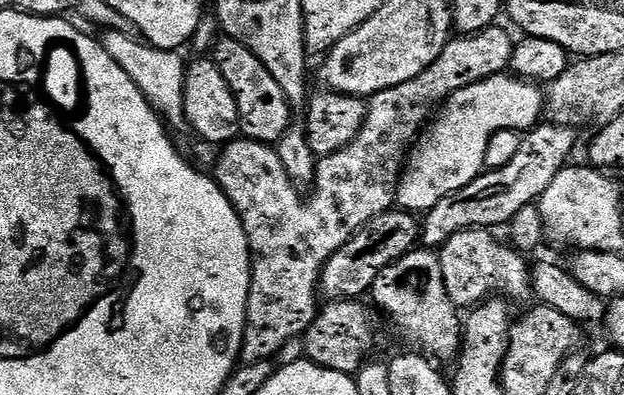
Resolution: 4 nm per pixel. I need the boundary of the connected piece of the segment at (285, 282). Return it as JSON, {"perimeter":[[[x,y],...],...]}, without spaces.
{"perimeter":[[[492,26],[471,35],[456,35],[448,40],[439,57],[425,70],[421,70],[421,74],[417,74],[417,78],[409,78],[409,82],[401,82],[401,86],[381,90],[376,96],[370,97],[363,129],[355,135],[354,142],[347,144],[339,152],[322,157],[316,163],[315,182],[310,189],[312,192],[308,200],[303,200],[299,193],[302,191],[295,181],[291,180],[278,151],[272,145],[246,138],[236,138],[230,144],[222,145],[220,152],[223,153],[215,164],[213,179],[234,206],[239,220],[243,223],[247,245],[251,248],[247,321],[239,355],[242,363],[274,361],[275,355],[290,340],[298,341],[303,333],[309,330],[321,307],[319,280],[323,277],[324,266],[329,262],[329,258],[333,258],[333,254],[337,254],[337,250],[341,250],[341,246],[345,246],[345,242],[349,242],[349,238],[353,238],[358,228],[365,226],[365,222],[377,218],[377,214],[391,211],[407,154],[443,101],[465,86],[473,86],[510,69],[516,41],[512,40],[506,27],[499,27]]]}

